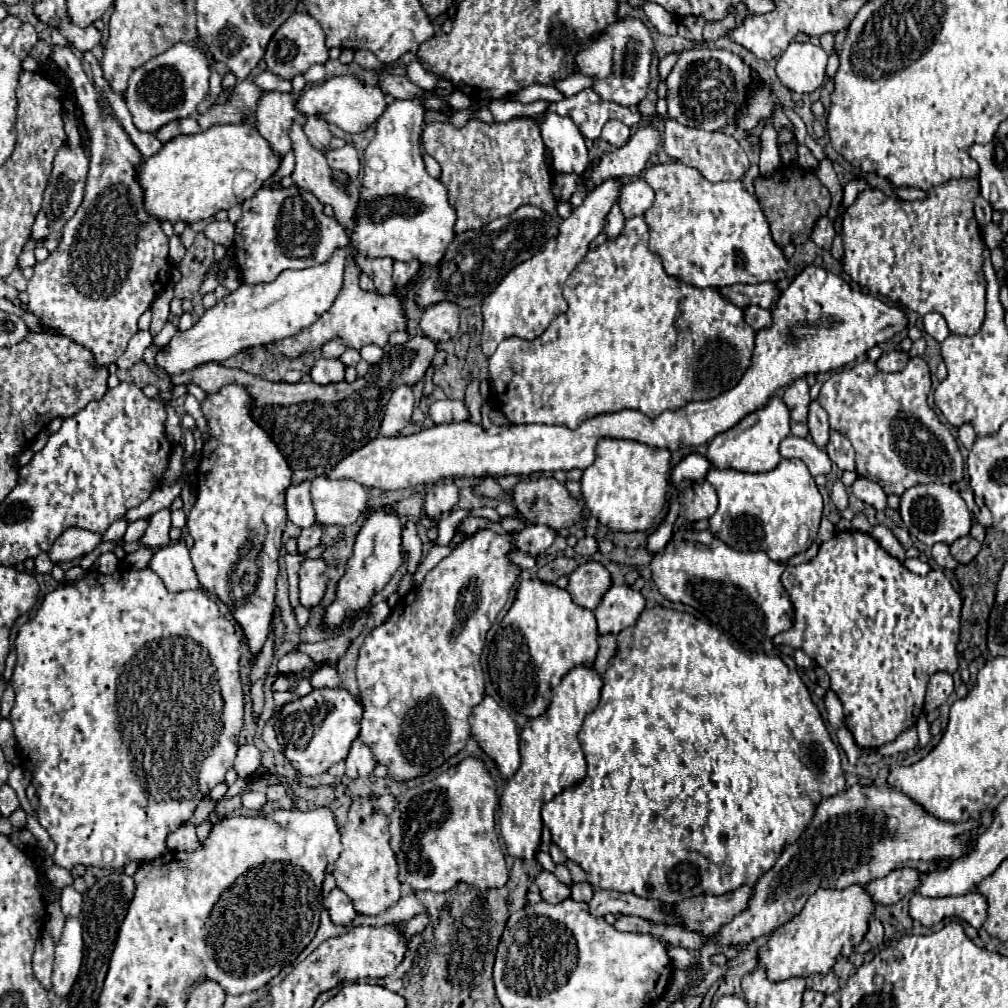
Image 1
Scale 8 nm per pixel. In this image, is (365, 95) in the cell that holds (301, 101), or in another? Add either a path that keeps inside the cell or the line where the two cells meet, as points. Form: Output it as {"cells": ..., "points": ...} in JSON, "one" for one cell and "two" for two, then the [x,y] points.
{"cells":"one","points":[[332,87]]}

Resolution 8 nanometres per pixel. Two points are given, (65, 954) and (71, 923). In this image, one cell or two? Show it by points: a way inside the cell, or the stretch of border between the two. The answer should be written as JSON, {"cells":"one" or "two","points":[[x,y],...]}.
{"cells":"one","points":[[68,951]]}

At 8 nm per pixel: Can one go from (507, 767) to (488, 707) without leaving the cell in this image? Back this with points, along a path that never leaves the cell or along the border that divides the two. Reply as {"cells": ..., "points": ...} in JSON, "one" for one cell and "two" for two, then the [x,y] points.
{"cells":"one","points":[[501,737]]}

